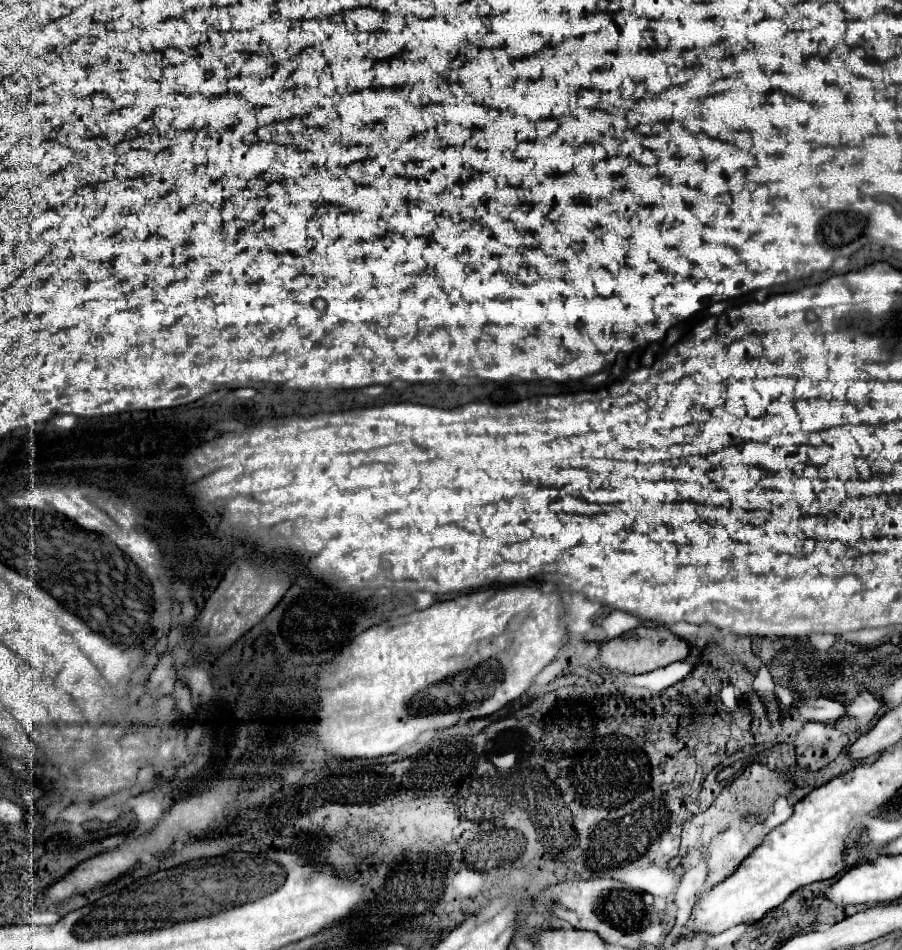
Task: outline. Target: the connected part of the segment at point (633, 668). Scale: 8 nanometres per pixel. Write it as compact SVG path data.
M640 626L620 638L614 638L610 642L606 642L602 646L602 652L598 656L598 660L616 670L616 672L626 672L626 674L646 674L658 668L666 668L672 662L678 660L686 660L686 656L690 654L690 646L686 640L682 640L680 636L672 634L668 628L648 628L648 626Z

